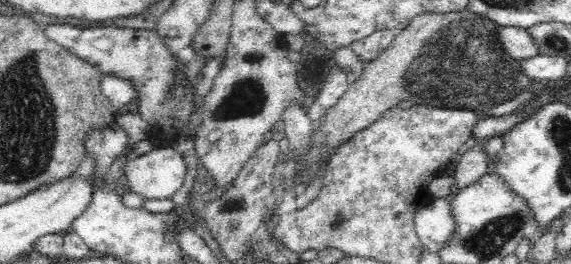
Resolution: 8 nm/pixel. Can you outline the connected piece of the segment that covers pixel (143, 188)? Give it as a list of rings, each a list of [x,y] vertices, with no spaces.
[[[159,147],[128,161],[122,182],[145,200],[169,199],[183,185],[186,173],[181,153],[172,147]]]

